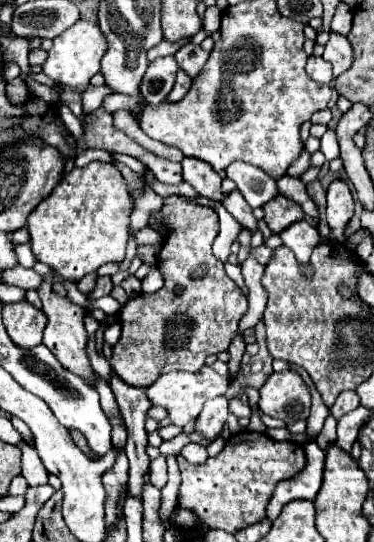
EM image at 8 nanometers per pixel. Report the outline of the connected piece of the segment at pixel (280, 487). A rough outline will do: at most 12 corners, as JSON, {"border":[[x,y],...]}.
{"border":[[304,445],[306,465],[276,485],[266,507],[276,519],[292,499],[314,499],[324,471],[324,451]]}

